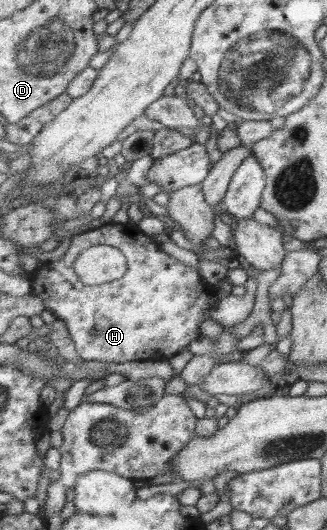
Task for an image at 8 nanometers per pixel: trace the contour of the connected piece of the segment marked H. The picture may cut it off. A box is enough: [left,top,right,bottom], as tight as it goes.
[29,222,221,363]

